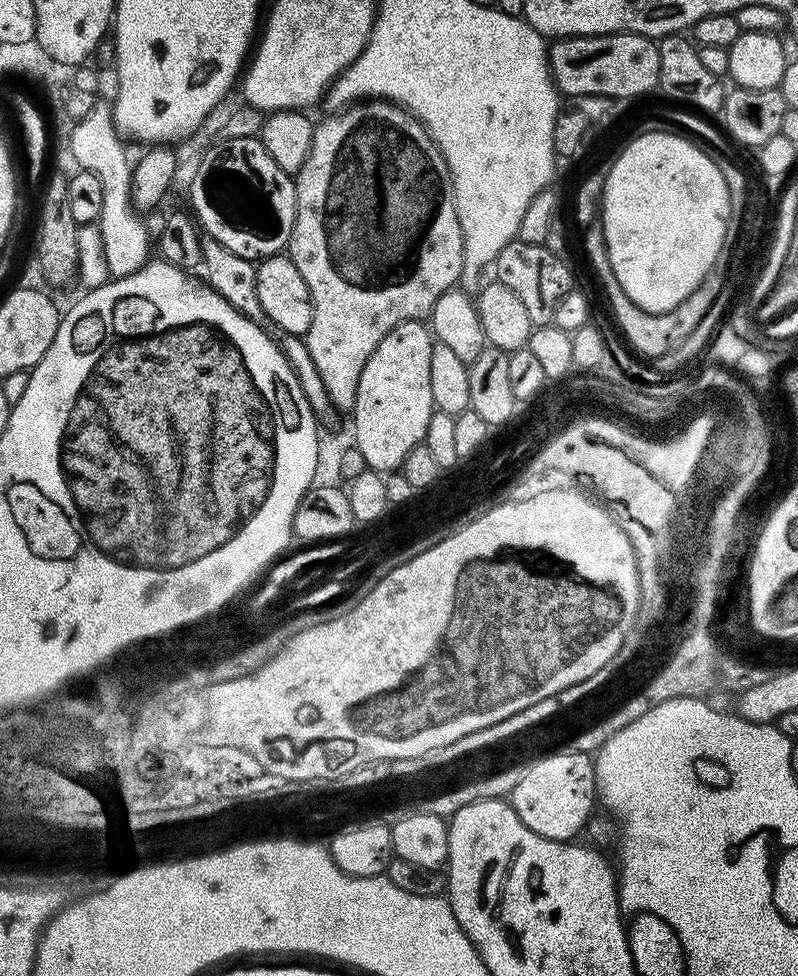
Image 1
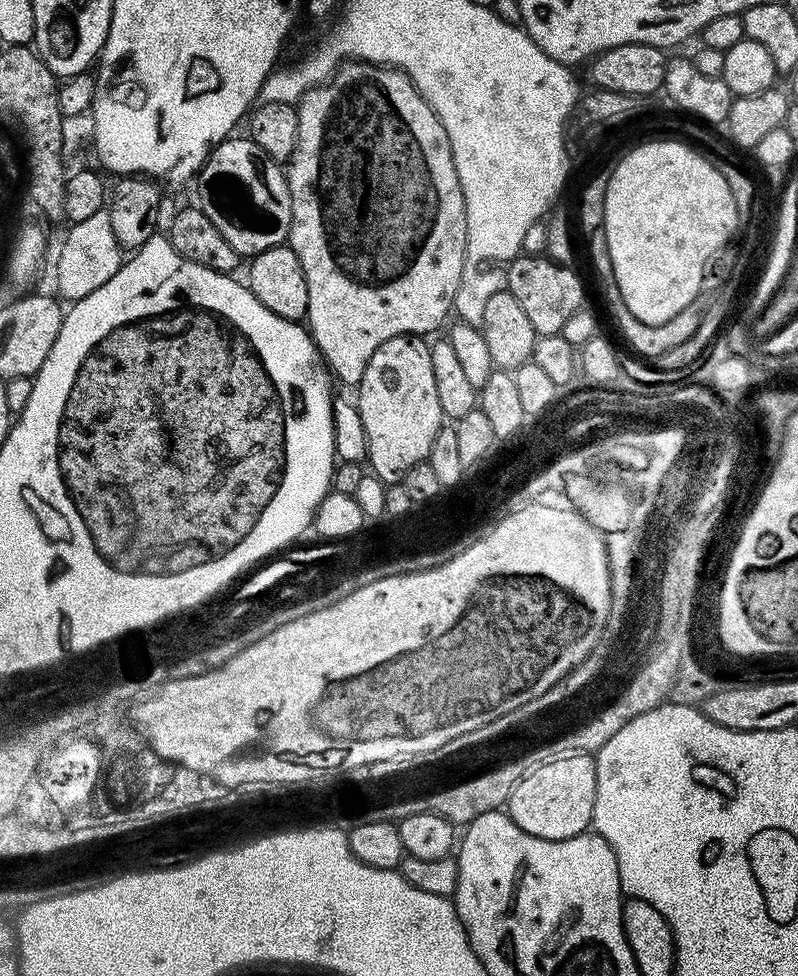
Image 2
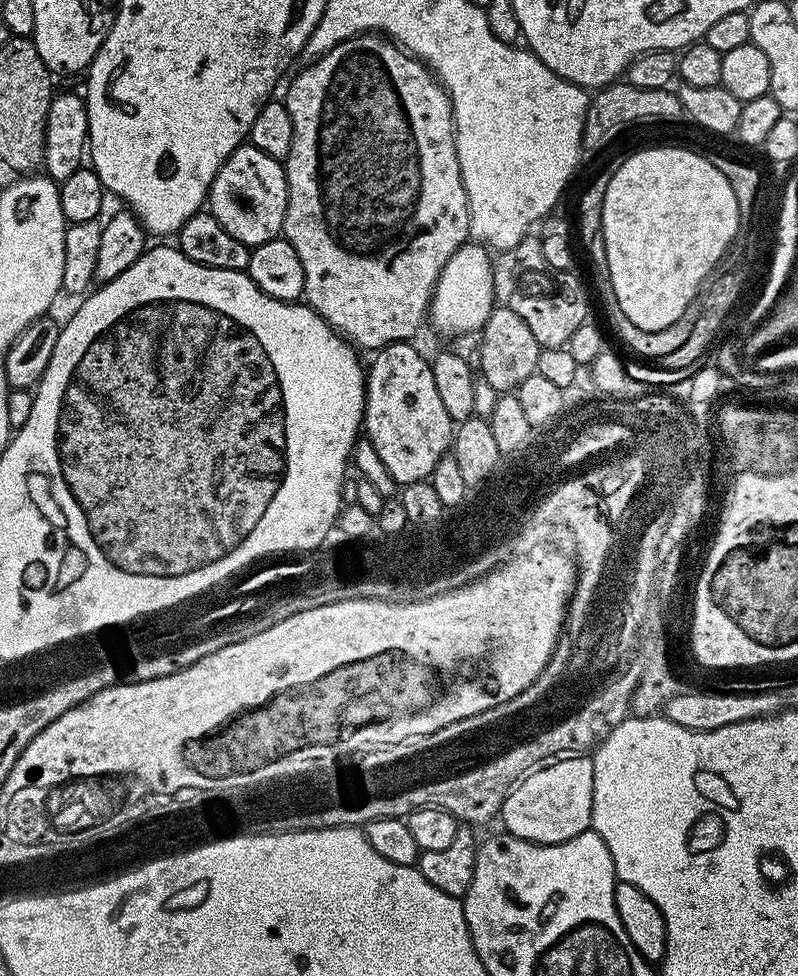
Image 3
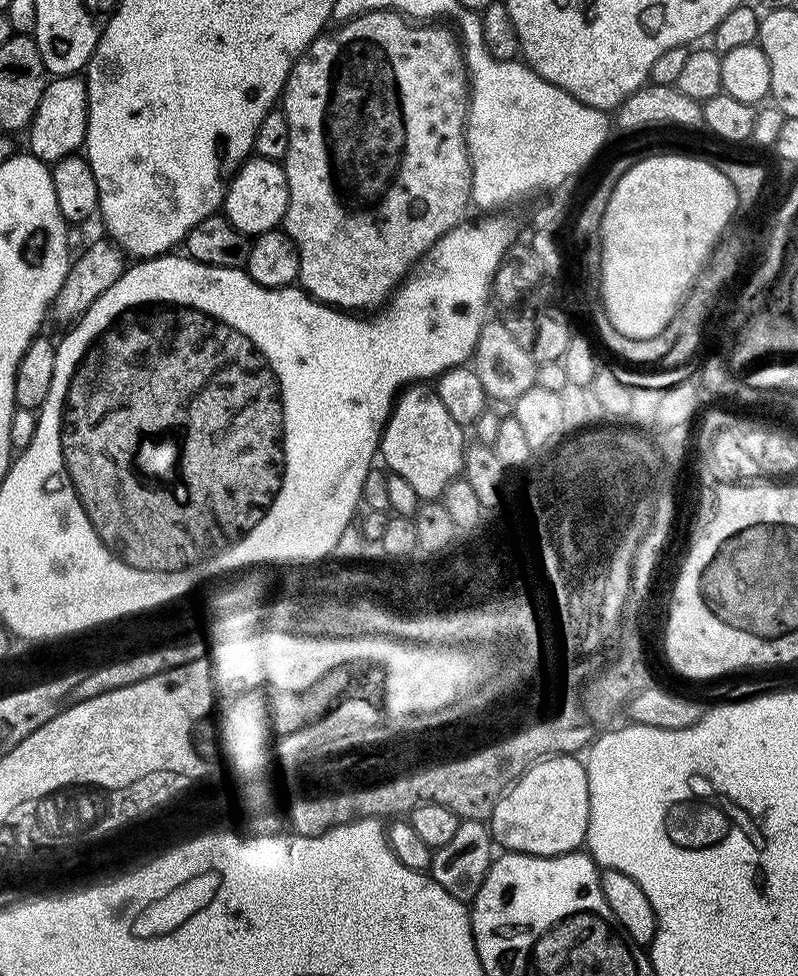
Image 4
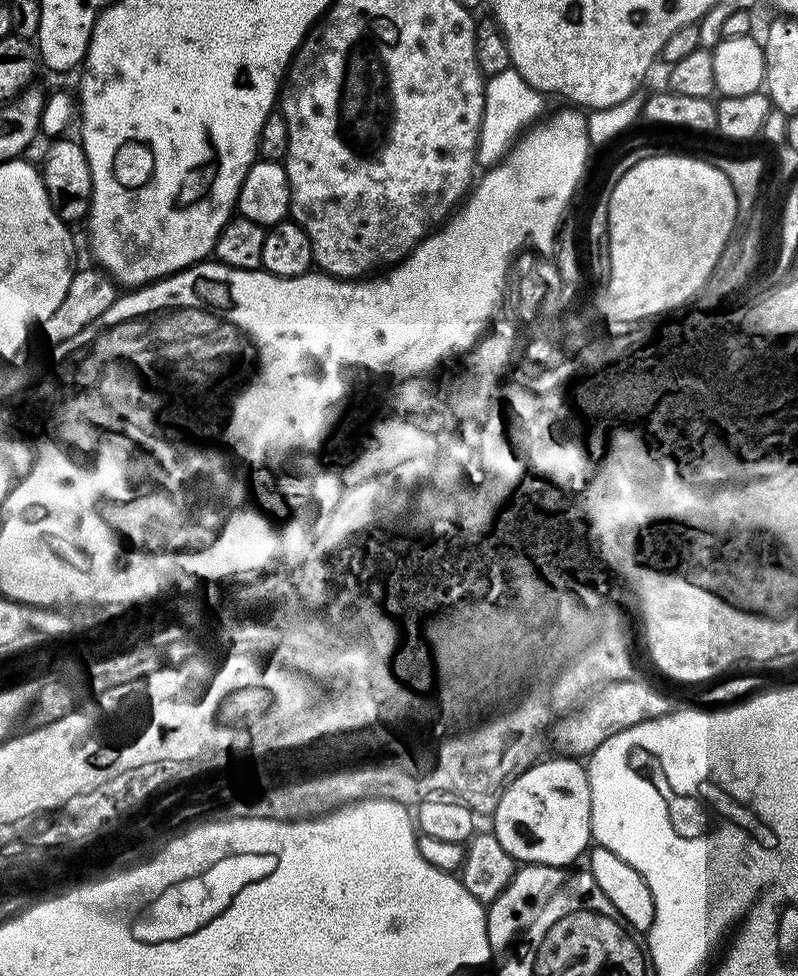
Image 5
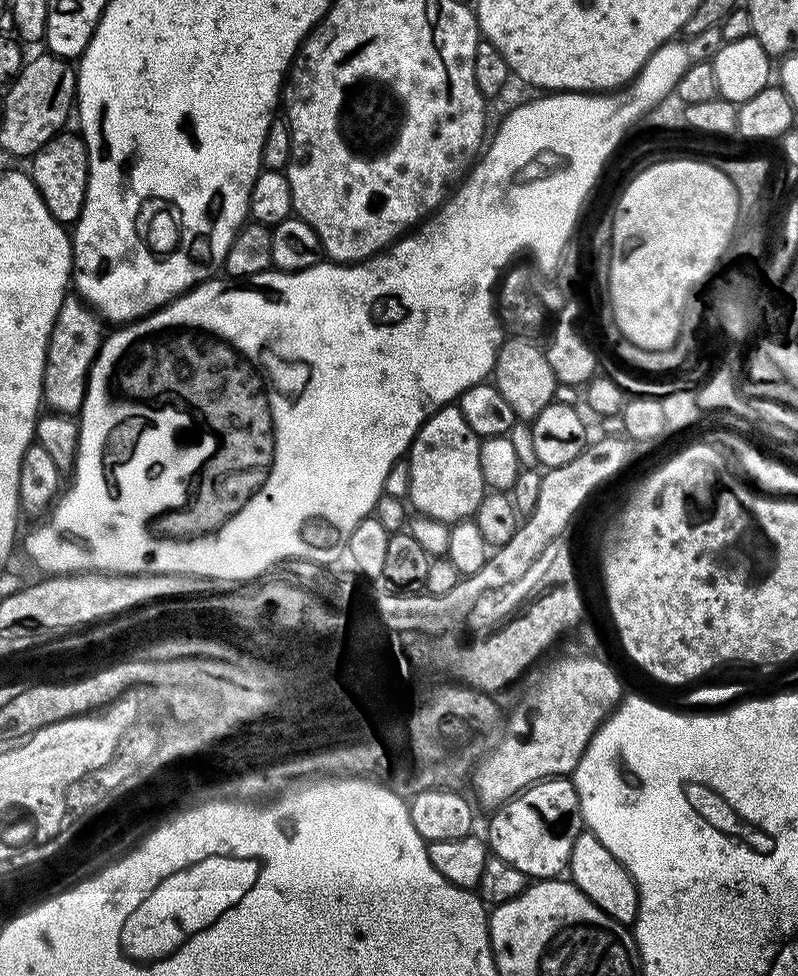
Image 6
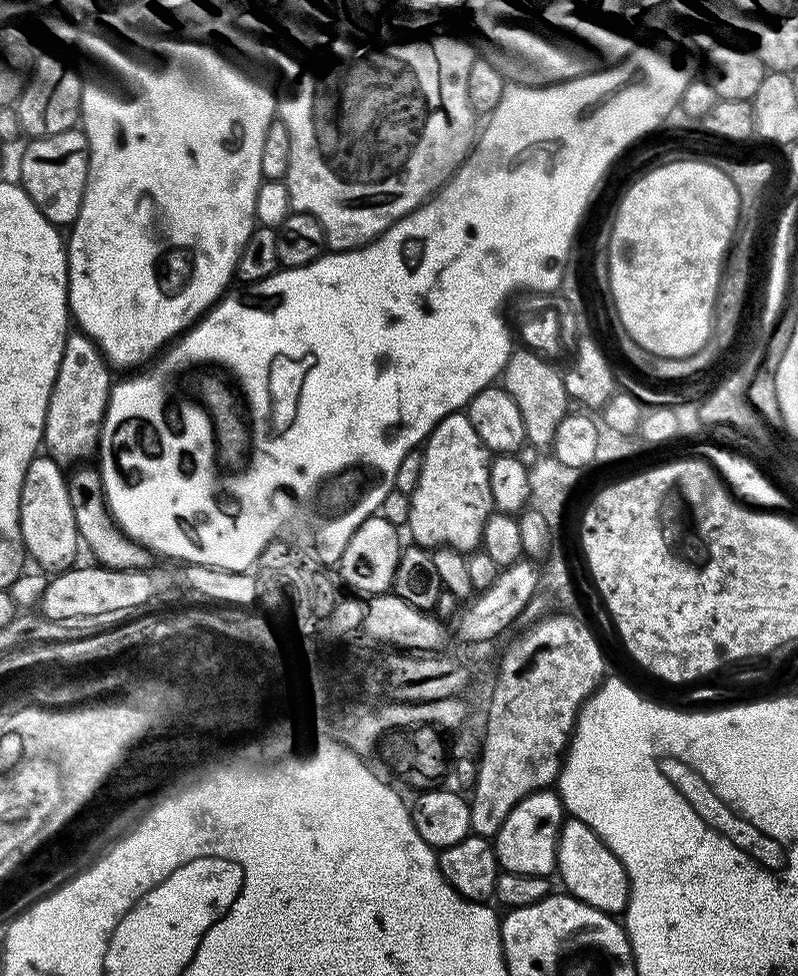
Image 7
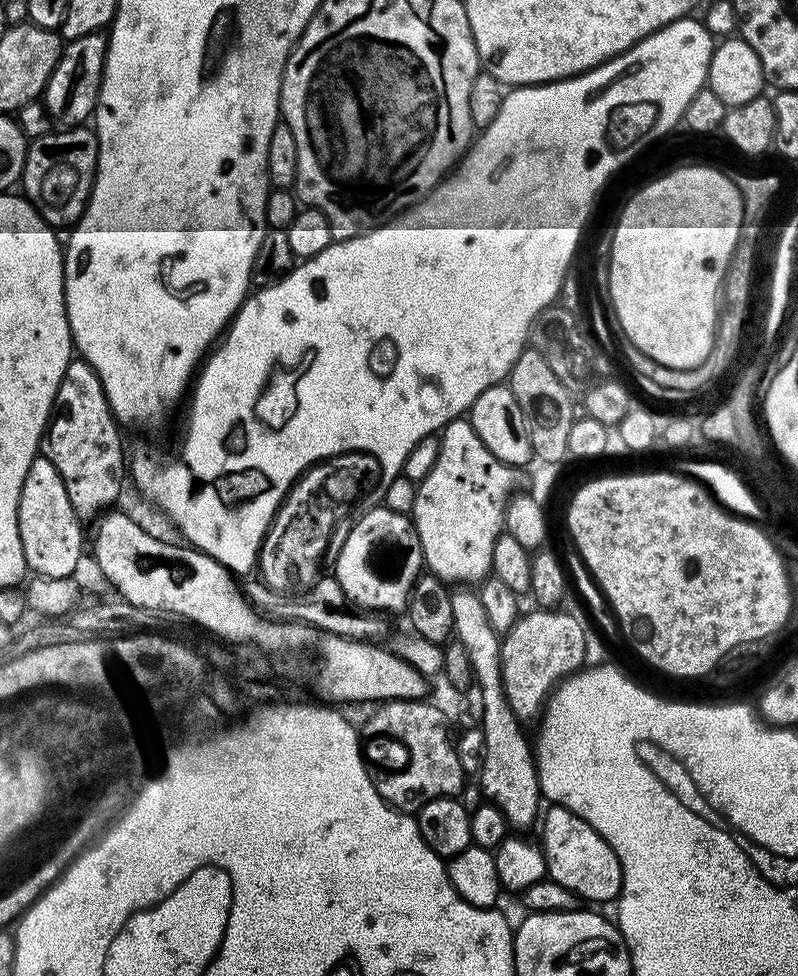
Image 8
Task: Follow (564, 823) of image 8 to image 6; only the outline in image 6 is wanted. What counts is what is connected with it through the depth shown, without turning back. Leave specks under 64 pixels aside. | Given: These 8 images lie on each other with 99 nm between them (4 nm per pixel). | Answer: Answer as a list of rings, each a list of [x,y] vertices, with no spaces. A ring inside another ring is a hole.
[[[581,830],[577,834],[574,846],[570,850],[567,871],[570,873],[572,883],[576,885],[576,889],[590,902],[594,902],[594,906],[601,908],[619,924],[635,925],[636,911],[640,905],[640,899],[636,893],[636,883],[632,881],[632,875],[625,870],[620,860],[614,858],[614,854],[610,854],[608,844],[597,836],[595,831]]]

